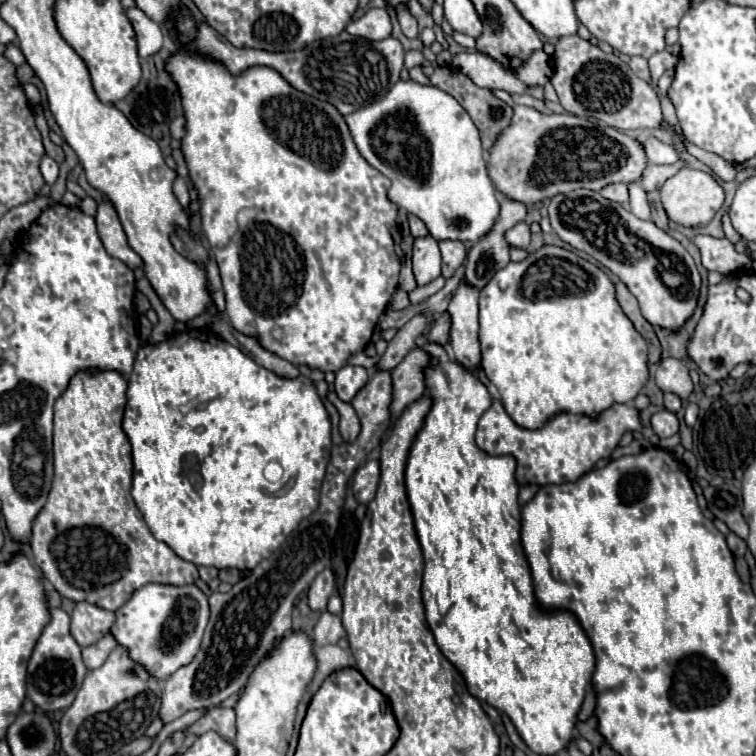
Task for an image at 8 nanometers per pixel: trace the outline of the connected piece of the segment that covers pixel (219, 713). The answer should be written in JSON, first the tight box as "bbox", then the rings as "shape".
{"bbox":[186,706,236,742],"shape":[[[214,706],[210,708],[200,720],[196,720],[186,734],[194,734],[194,736],[202,736],[206,732],[216,732],[220,734],[226,742],[234,742],[236,740],[236,726],[234,726],[234,708],[222,708],[222,706]]]}

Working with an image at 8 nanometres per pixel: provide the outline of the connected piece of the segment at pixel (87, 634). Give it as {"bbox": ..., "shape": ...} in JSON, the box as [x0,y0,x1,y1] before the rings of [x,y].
{"bbox":[70,602,114,646],"shape":[[[78,602],[72,612],[70,634],[80,646],[90,646],[104,638],[114,624],[114,612],[102,610],[90,602]]]}

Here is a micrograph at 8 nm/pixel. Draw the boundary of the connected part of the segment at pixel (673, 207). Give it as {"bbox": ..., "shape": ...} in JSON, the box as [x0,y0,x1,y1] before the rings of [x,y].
{"bbox":[660,168,724,228],"shape":[[[682,168],[678,174],[666,180],[666,184],[660,190],[662,194],[662,206],[668,214],[668,218],[684,228],[704,228],[712,222],[714,214],[722,208],[724,202],[724,190],[722,186],[714,180],[714,176],[692,170],[692,168]]]}

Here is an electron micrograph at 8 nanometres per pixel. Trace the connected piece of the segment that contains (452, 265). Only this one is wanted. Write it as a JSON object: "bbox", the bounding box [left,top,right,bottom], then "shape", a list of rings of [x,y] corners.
{"bbox":[440,242,466,280],"shape":[[[440,242],[442,252],[442,276],[448,280],[466,260],[466,248],[462,242]]]}

